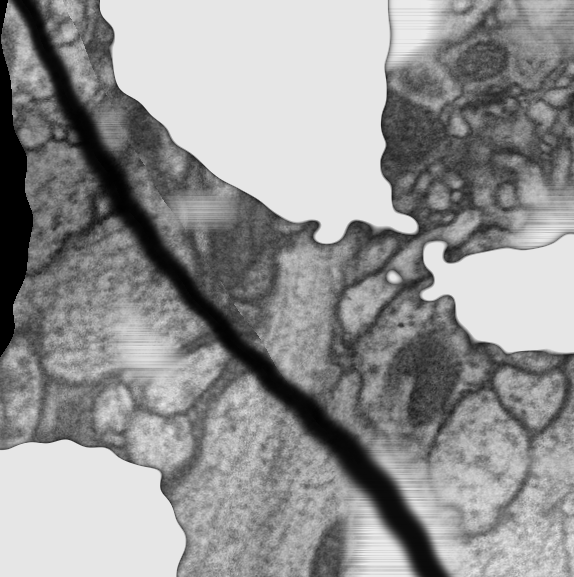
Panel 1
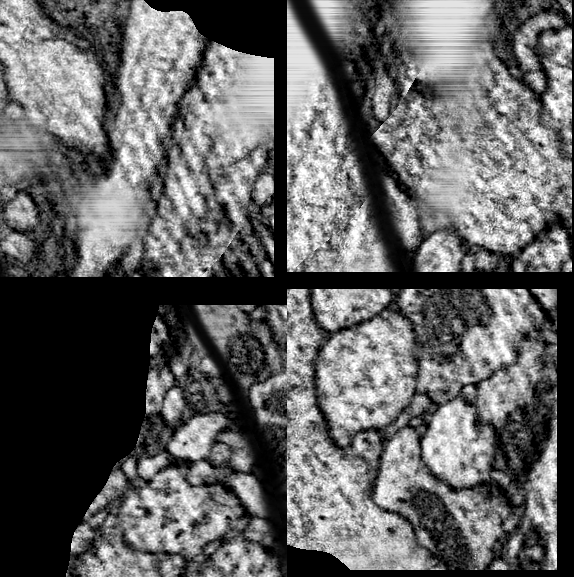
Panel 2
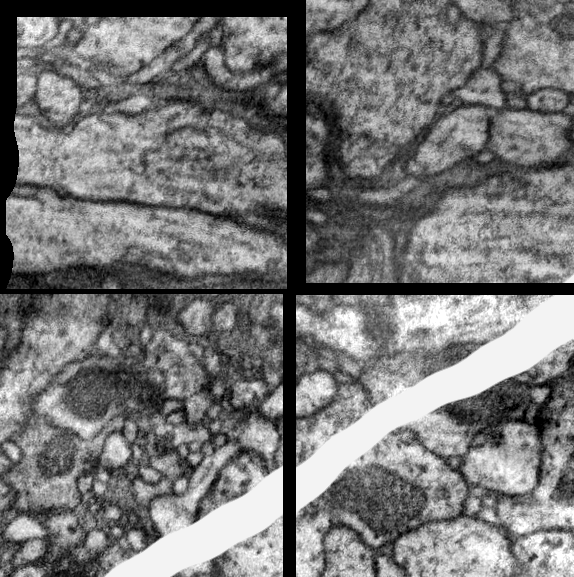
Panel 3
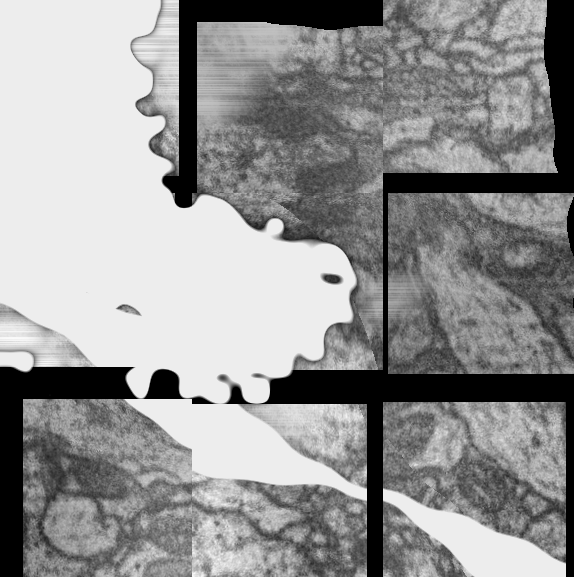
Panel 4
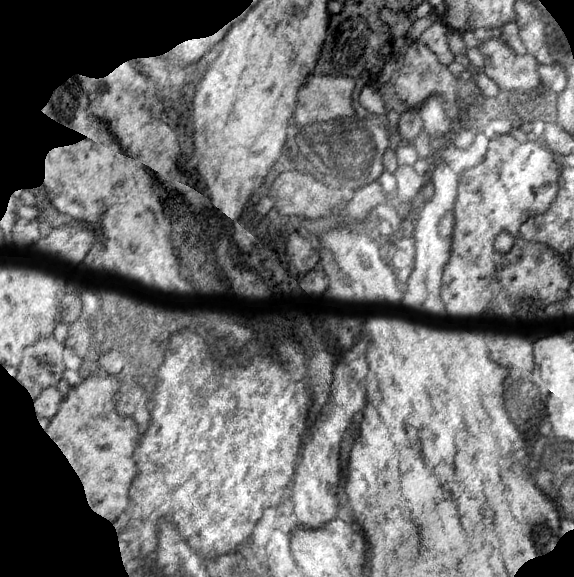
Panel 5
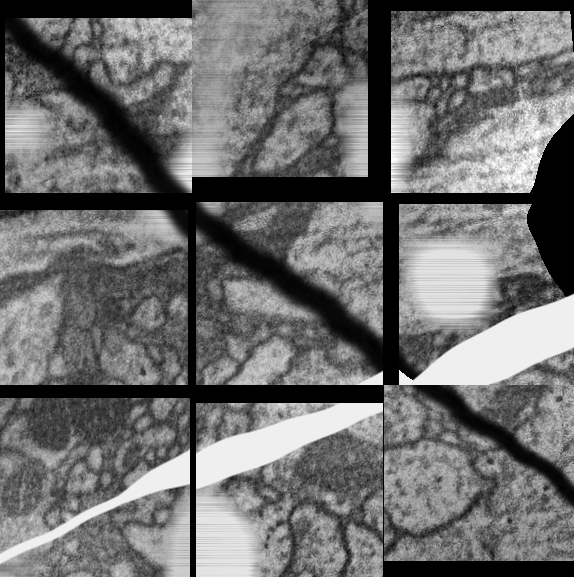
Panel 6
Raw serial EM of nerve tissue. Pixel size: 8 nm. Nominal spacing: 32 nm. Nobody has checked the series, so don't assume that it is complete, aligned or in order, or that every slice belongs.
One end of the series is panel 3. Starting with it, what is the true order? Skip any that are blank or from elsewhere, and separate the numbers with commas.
3, 6, 2, 1, 5, 4

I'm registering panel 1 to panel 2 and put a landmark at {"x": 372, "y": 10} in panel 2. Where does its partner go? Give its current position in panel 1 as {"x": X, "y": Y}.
{"x": 223, "y": 246}

